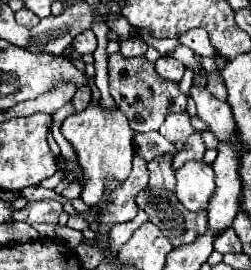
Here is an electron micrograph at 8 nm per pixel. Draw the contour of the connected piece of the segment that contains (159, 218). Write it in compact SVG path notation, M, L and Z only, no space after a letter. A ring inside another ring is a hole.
M144 188L138 198L138 206L148 214L162 234L172 242L172 246L184 246L194 242L208 230L206 212L188 212L176 198L174 192L164 192L162 188Z

